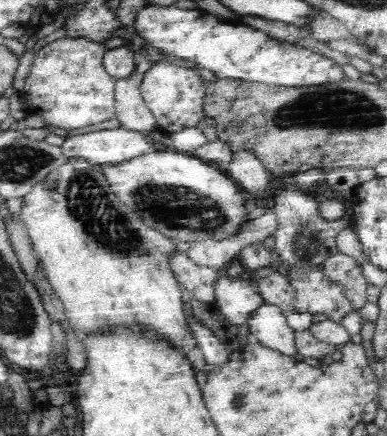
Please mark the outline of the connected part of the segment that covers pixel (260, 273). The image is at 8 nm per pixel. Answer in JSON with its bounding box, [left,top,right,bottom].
[246,268,293,312]

